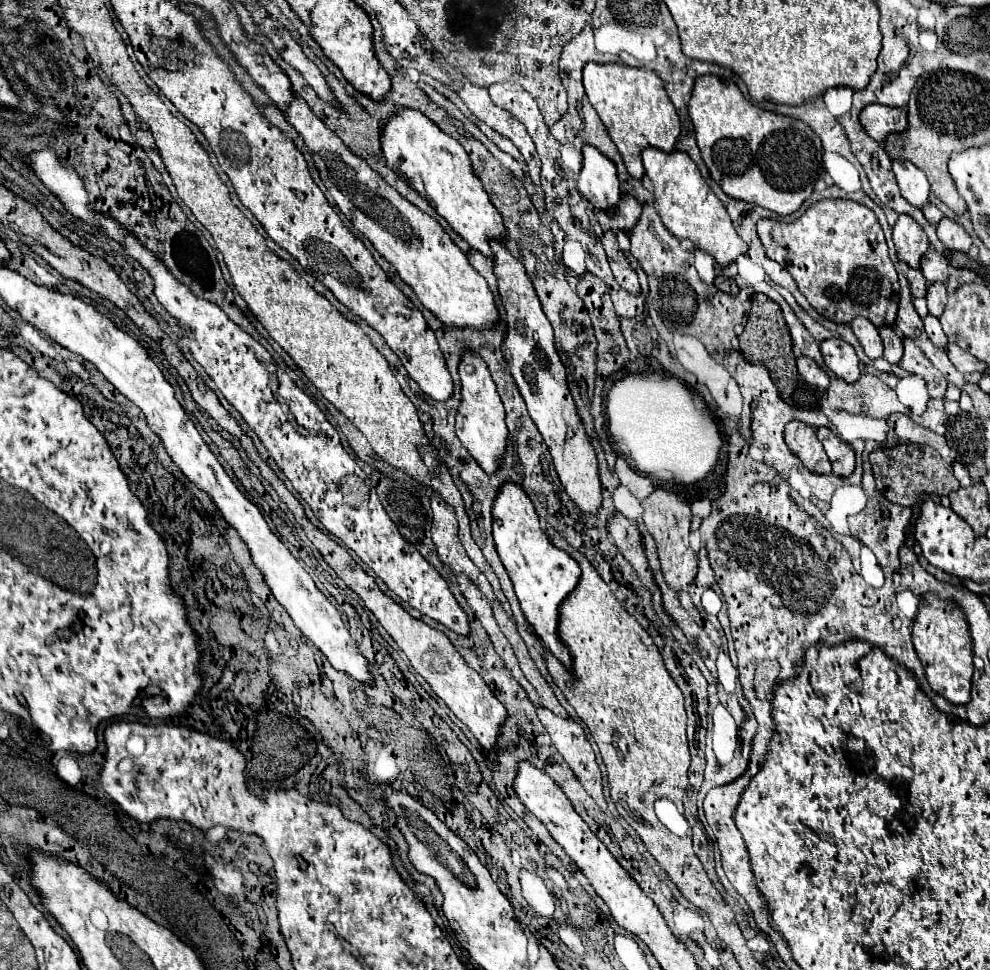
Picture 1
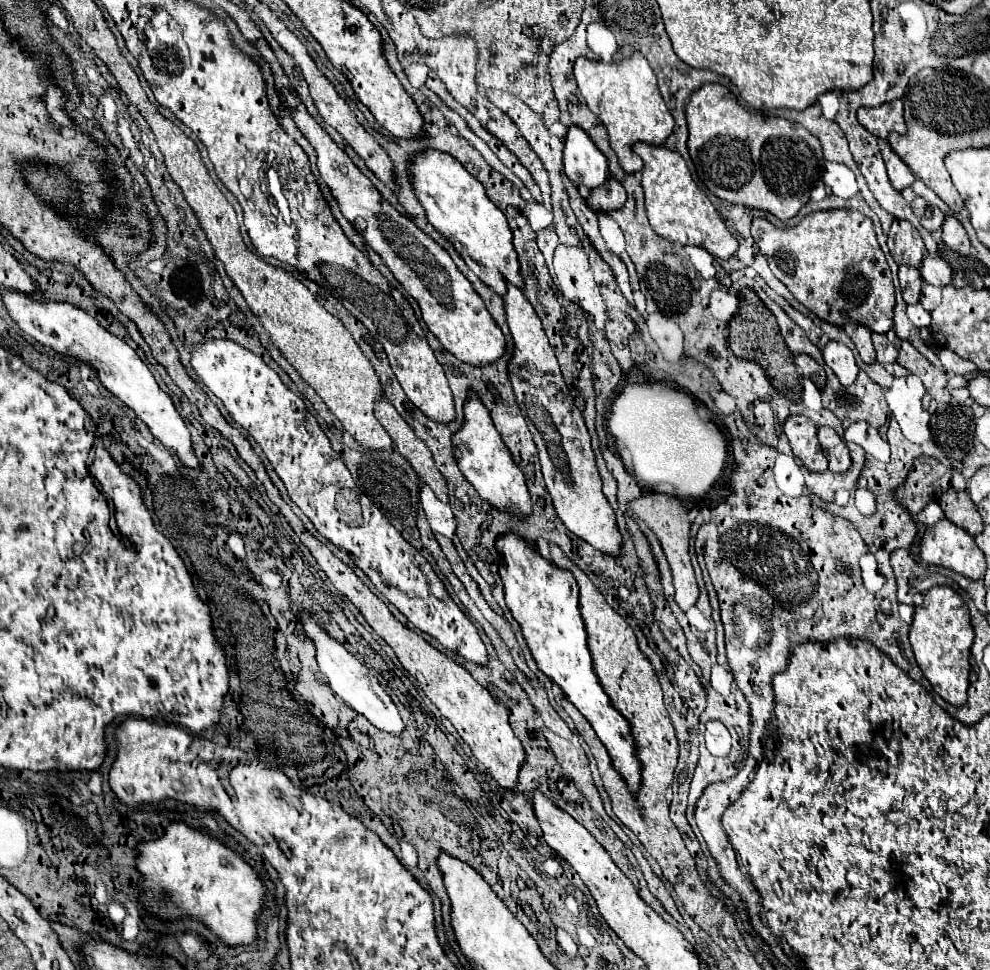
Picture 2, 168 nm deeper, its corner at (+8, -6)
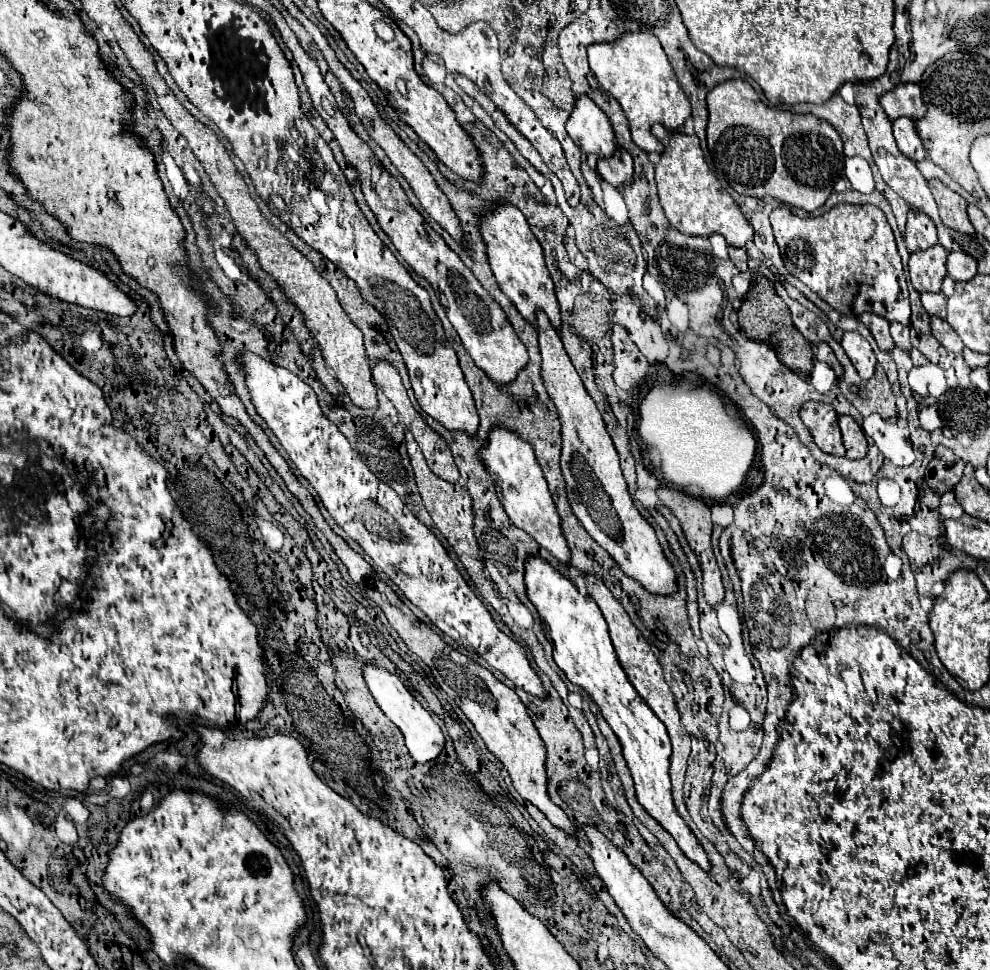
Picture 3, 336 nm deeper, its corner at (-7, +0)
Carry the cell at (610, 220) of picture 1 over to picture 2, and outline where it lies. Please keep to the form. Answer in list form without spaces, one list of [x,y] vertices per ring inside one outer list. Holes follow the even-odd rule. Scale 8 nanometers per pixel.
[[[609,175],[601,189],[591,189],[587,203],[593,211],[611,211],[611,209],[623,207],[625,199],[627,199],[627,193],[623,185],[615,177]]]

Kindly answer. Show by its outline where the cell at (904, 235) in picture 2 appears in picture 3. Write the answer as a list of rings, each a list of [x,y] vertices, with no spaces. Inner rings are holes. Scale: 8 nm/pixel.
[[[910,209],[904,241],[906,241],[906,247],[910,253],[926,251],[926,249],[934,247],[938,243],[934,221],[926,213],[920,213],[918,209]]]

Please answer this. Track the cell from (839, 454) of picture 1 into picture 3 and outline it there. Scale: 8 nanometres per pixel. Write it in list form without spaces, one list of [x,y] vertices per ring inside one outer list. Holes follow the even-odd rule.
[[[842,415],[838,419],[840,431],[842,431],[842,441],[846,447],[846,457],[848,459],[864,459],[866,457],[866,437],[862,427],[848,415]]]

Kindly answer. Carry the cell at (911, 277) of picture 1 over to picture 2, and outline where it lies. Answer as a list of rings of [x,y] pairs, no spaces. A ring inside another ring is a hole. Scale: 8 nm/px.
[[[899,265],[899,285],[905,303],[919,303],[919,289],[921,289],[921,273],[909,265]]]

